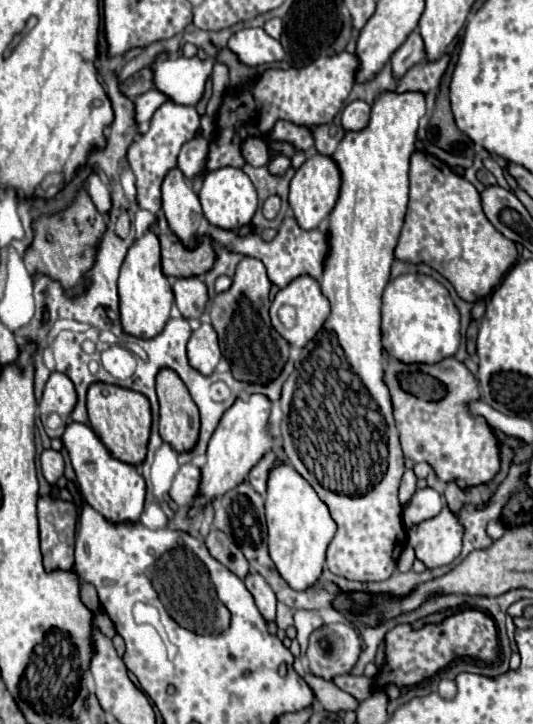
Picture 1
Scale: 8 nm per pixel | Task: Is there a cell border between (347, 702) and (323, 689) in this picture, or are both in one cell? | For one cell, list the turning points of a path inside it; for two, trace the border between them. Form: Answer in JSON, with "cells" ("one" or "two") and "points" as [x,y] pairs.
{"cells":"one","points":[[335,699]]}

